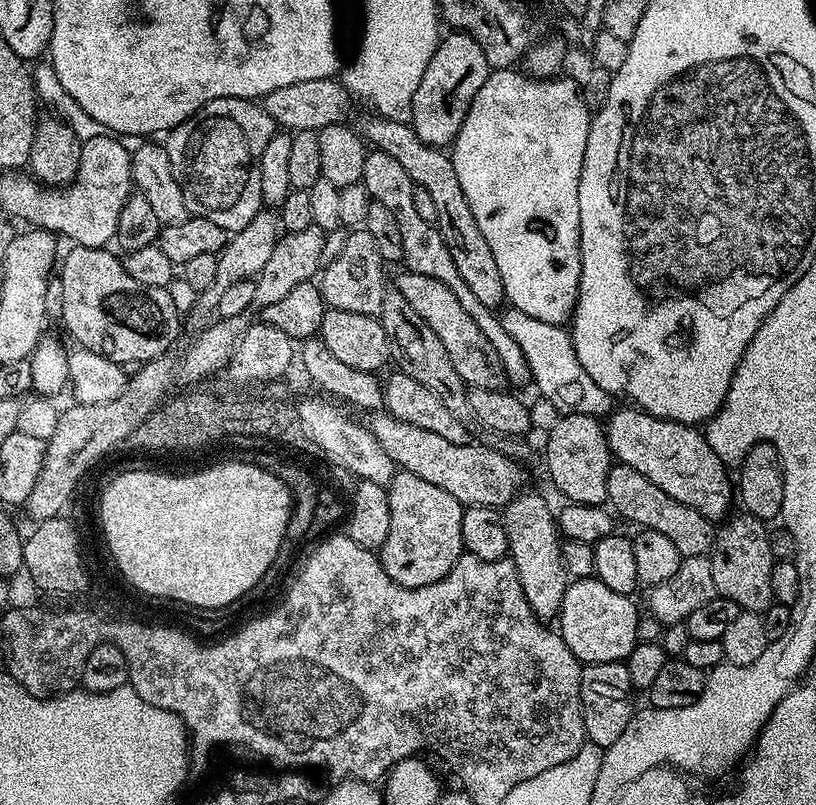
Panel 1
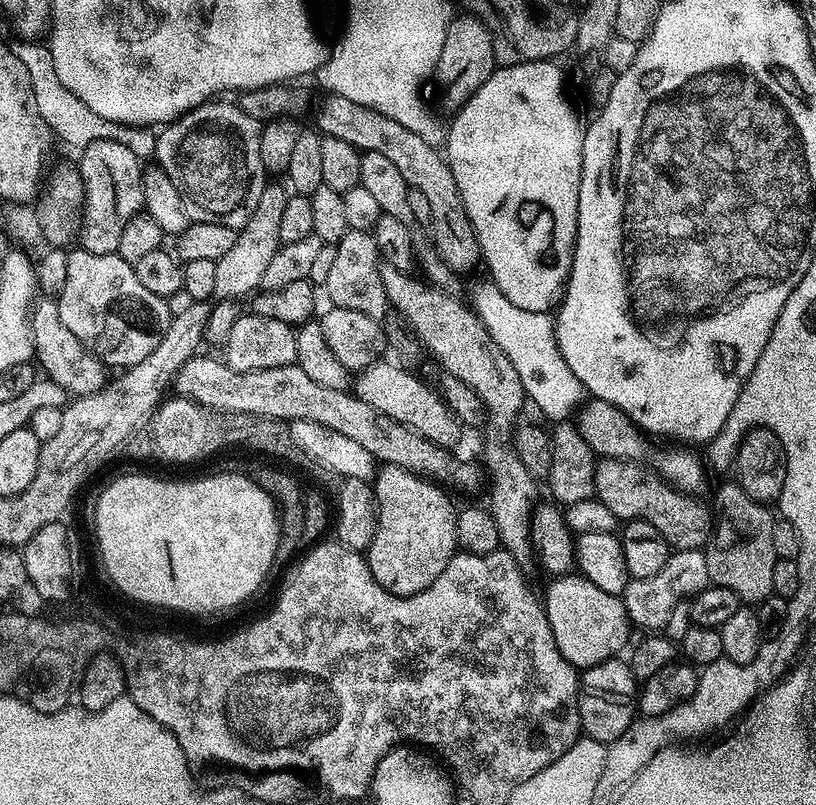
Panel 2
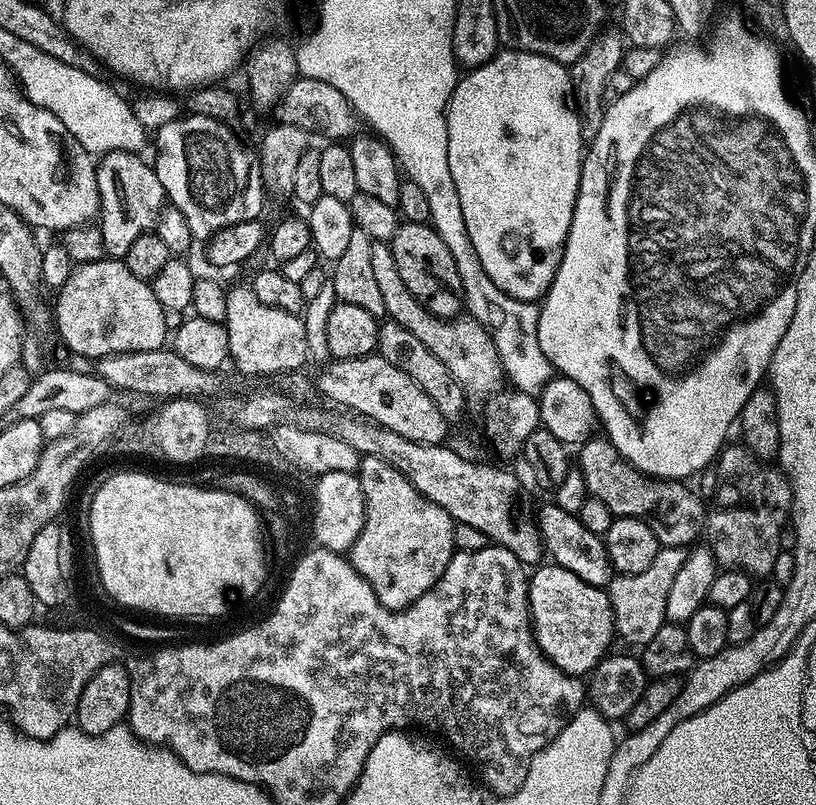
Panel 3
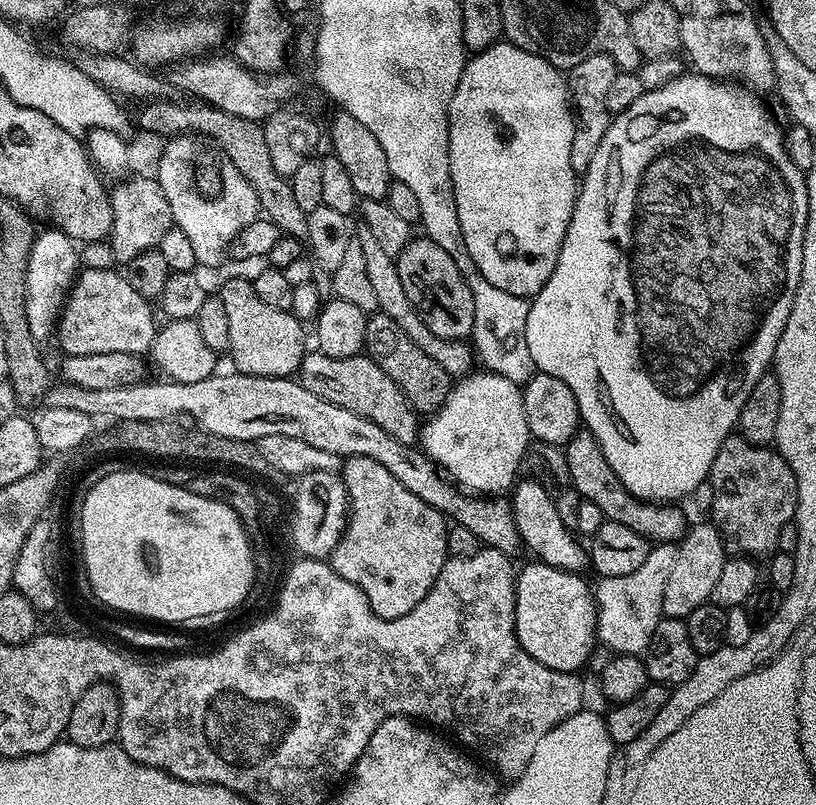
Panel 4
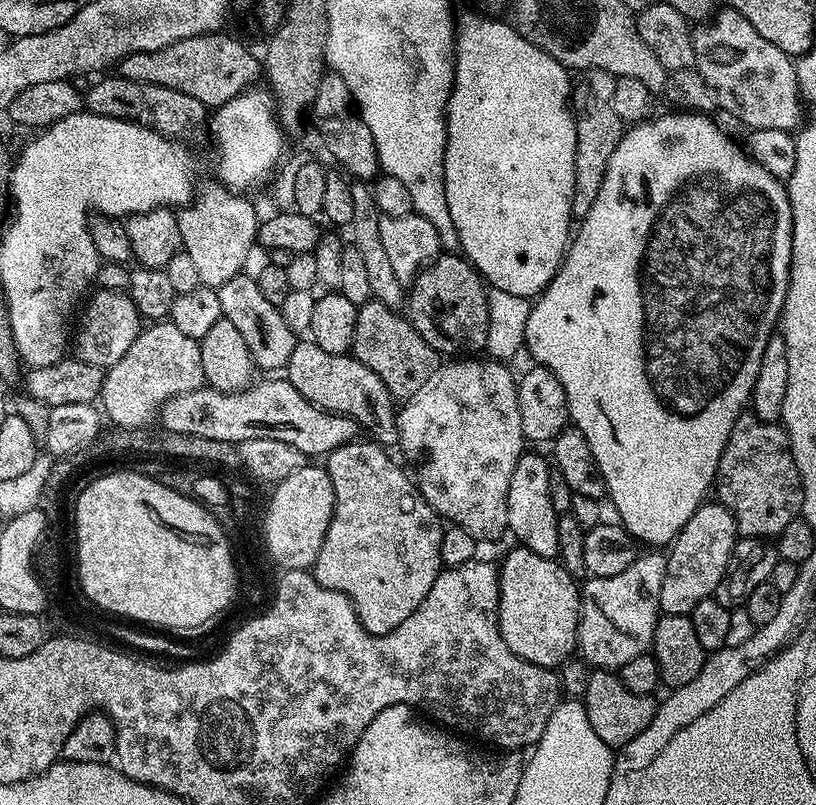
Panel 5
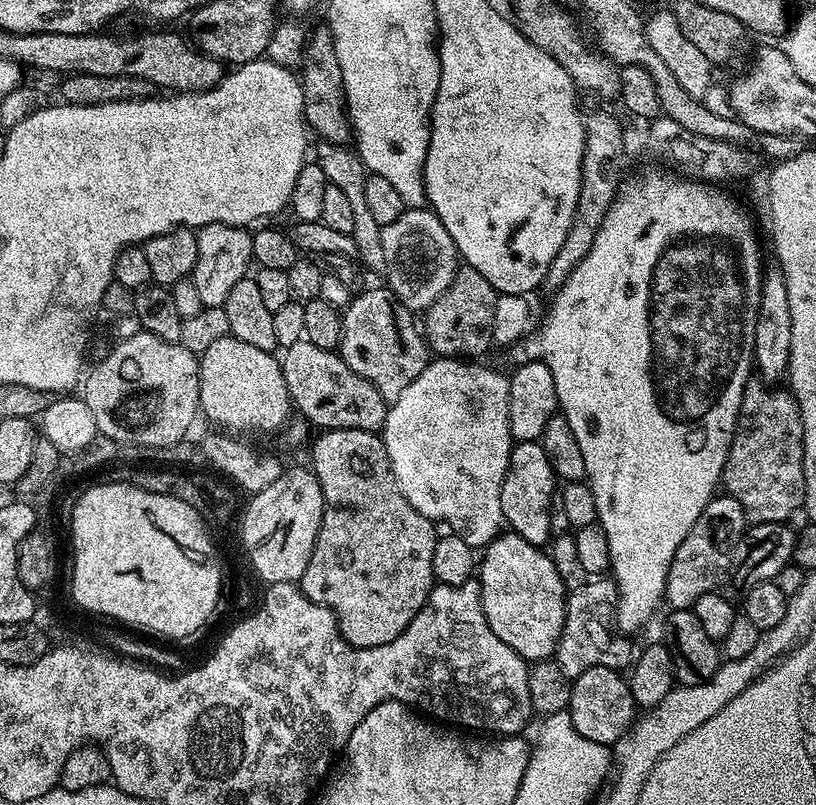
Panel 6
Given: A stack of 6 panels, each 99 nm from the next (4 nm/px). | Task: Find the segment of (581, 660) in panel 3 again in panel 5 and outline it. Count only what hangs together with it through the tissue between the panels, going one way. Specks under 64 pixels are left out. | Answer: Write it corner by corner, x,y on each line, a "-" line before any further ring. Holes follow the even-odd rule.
515,547
510,549
505,554
504,561
499,561
498,564
500,573
500,605
498,606
500,633
508,649
514,654
518,654
518,658
531,664
537,664
540,668
559,669
577,651
576,635
580,621
581,589
573,576
560,565
559,559
542,558
528,548

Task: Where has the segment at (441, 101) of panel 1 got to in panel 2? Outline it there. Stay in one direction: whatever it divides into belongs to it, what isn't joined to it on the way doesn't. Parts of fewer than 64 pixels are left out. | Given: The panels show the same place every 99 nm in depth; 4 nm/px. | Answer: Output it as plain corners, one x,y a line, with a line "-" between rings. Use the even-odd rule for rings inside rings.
476,14
470,16
453,15
446,30
446,42
442,45
442,58
436,67
435,83
440,83
444,104
451,110
459,110
472,97
473,92
496,71
496,38
491,28

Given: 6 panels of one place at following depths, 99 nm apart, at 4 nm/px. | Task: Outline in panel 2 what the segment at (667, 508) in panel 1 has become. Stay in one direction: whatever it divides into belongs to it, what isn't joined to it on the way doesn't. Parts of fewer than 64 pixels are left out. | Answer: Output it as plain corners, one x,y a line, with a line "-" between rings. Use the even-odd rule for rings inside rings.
605,456
597,459
594,470
594,486
596,487
595,499
606,502
606,506
616,515
617,521
627,522
629,520
645,520
666,538
669,549
681,552
682,550
703,549
708,542
708,537
712,535
712,525
714,523
713,513
700,500
695,500
695,495
681,490
674,484
669,484
659,472
651,467
647,468
647,463
634,460
619,460

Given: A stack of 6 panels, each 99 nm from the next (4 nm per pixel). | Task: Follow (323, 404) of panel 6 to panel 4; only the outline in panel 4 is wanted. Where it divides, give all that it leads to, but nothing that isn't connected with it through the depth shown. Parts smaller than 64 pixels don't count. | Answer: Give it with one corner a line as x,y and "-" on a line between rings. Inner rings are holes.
319,350
309,351
300,364
298,379
302,386
306,386
306,390
310,390
310,394
318,394
318,398
334,402
334,406
354,410
354,414
362,414
362,418
370,418
370,422
378,422
378,426
382,426
386,434
398,438
398,442
411,445
417,443
422,427
421,417
404,396
404,391
386,374
386,370
382,370
382,366
378,366
366,354
354,358
330,358

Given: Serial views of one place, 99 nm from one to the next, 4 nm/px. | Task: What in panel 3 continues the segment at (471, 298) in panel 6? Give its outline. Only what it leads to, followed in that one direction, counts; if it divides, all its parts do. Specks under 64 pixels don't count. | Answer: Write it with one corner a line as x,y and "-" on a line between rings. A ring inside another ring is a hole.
401,223
392,235
390,247
394,254
395,272
420,304
434,315
445,318
455,317
461,311
462,293
454,258
451,257
450,250
446,250
446,242
438,238
431,223

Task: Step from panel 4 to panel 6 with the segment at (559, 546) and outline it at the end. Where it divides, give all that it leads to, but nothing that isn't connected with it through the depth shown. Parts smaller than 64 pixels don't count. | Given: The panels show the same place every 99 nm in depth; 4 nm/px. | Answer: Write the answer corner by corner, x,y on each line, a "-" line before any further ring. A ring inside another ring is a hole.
535,440
513,443
506,478
502,482
504,524
526,542
537,546
549,543
551,496
558,489
558,477
546,458
546,450

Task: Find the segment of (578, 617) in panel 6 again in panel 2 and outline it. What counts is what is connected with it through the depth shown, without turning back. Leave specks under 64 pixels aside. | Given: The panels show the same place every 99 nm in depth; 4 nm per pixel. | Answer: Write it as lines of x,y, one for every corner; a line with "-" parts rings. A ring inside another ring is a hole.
701,549
673,551
669,555
666,566
662,566
662,570
658,570
658,574
654,574
652,578
629,579
626,590
622,594
628,619
637,628
667,629
670,610
674,610
674,606
681,603
689,594
698,593
708,587
709,583
706,558

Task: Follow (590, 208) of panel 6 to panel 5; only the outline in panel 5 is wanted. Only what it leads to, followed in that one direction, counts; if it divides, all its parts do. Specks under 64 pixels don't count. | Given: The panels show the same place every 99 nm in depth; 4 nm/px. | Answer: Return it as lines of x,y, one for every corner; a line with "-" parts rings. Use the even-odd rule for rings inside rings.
590,68
579,73
580,81
577,79
572,85
572,95
570,97
570,107
576,118
576,149
574,150
574,198
572,199
572,215
576,218
583,218
590,214
590,206
594,206
594,198
598,198
598,190
602,190
602,178
606,178
606,166
610,166
610,157
613,156
614,150
618,150
618,142
624,136
626,126
618,118
618,114
614,114
614,86
617,77
611,76
606,70
601,68

